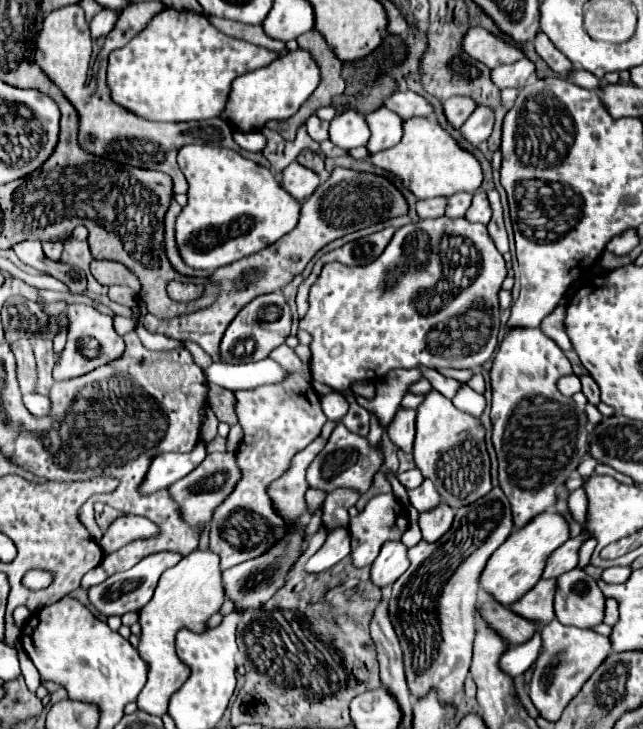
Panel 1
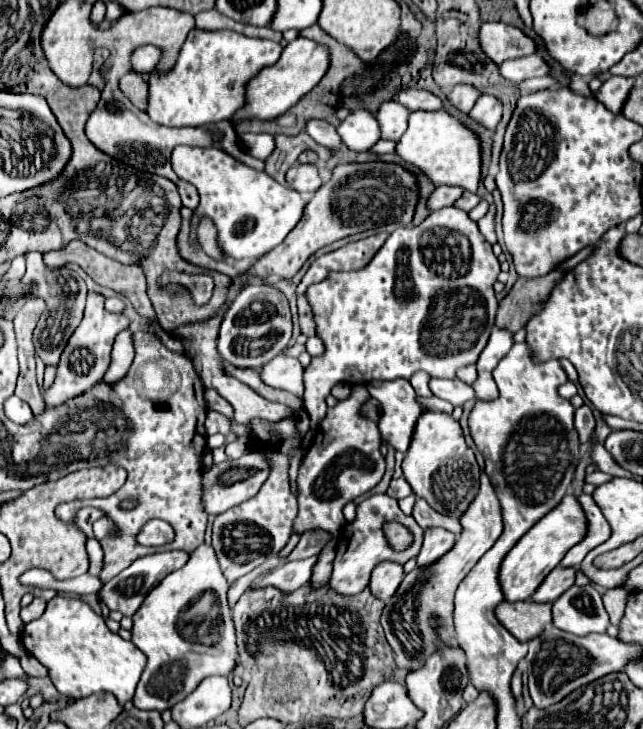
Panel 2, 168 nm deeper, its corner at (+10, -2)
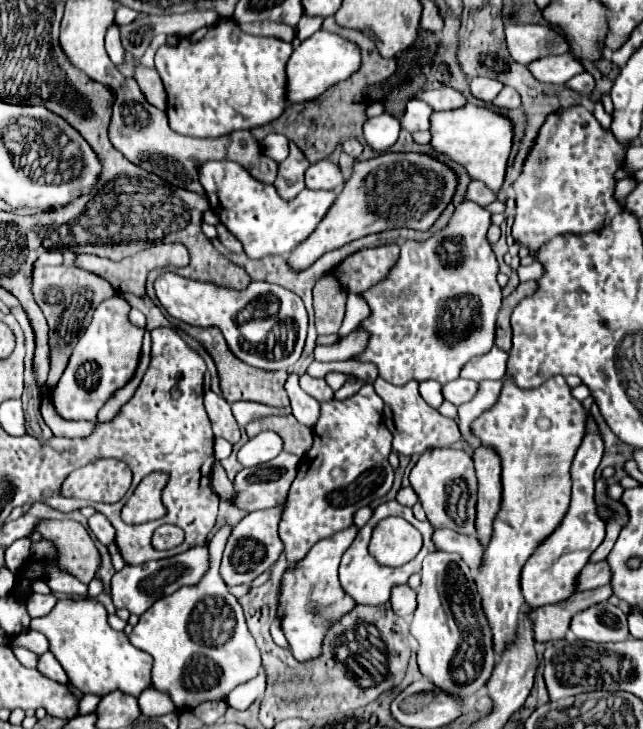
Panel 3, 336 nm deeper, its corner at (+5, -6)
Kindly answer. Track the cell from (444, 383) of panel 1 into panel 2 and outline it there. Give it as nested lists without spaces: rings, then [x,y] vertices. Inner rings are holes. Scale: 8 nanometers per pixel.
[[[432,378],[430,380],[430,390],[432,390],[434,396],[444,398],[444,400],[452,402],[454,406],[460,406],[460,404],[474,398],[474,388],[464,384],[458,378],[452,378],[452,380],[436,380],[436,378]]]

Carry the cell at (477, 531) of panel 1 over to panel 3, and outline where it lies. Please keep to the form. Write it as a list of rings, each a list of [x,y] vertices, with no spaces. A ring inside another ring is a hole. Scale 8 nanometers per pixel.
[[[491,446],[473,450],[477,474],[477,536],[487,546],[493,530],[493,520],[501,506],[501,458]]]

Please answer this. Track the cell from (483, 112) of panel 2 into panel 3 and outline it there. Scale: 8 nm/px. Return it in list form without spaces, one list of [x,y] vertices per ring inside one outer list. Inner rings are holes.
[[[505,86],[505,88],[501,90],[501,94],[493,100],[493,104],[495,104],[497,108],[501,108],[501,110],[515,110],[515,108],[521,106],[521,96],[519,96],[519,92],[517,92],[515,88]]]

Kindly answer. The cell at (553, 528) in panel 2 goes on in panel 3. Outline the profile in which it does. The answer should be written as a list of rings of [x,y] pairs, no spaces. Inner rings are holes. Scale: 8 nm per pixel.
[[[593,418],[587,420],[587,436],[583,444],[579,446],[575,460],[571,464],[571,480],[573,480],[573,504],[569,508],[569,516],[565,516],[561,528],[537,548],[537,554],[533,554],[521,574],[521,590],[525,596],[525,602],[531,608],[547,606],[547,604],[557,604],[561,600],[567,600],[577,592],[577,576],[581,574],[583,566],[589,562],[589,556],[597,550],[597,546],[605,538],[605,524],[597,520],[597,514],[593,512],[595,508],[595,470],[601,462],[603,456],[603,440],[599,434],[599,428]]]

